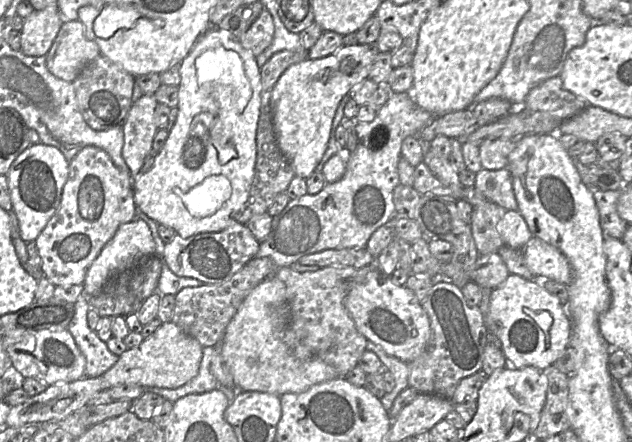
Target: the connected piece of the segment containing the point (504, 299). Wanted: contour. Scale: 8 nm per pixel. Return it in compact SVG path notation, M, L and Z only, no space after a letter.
M511 274L490 295L486 325L513 368L534 367L540 371L560 359L571 340L571 318L560 299L549 293L540 279L527 280Z

